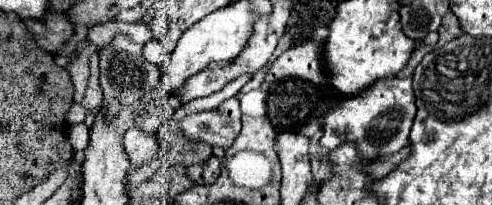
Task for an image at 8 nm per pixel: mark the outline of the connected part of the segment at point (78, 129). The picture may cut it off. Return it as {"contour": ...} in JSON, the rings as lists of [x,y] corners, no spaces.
{"contour":[[[84,123],[70,127],[68,139],[70,139],[70,145],[72,145],[76,151],[84,151],[84,149],[86,149],[88,137],[90,137],[90,129],[88,129]]]}

